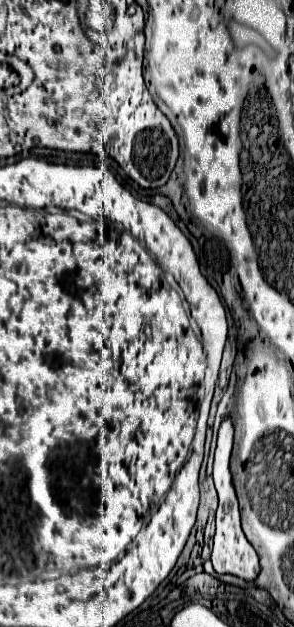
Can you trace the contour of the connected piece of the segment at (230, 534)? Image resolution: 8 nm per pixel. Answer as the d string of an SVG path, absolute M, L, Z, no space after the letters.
M224 417L218 429L218 441L216 441L216 451L214 451L214 483L216 491L220 497L220 505L216 511L216 535L214 535L214 549L212 549L212 565L218 575L234 575L244 581L256 581L260 575L260 561L254 551L254 547L248 543L242 527L240 527L240 511L238 511L238 499L236 499L236 489L232 483L232 473L230 473L230 455L232 455L232 443L234 443L234 425L230 417Z

